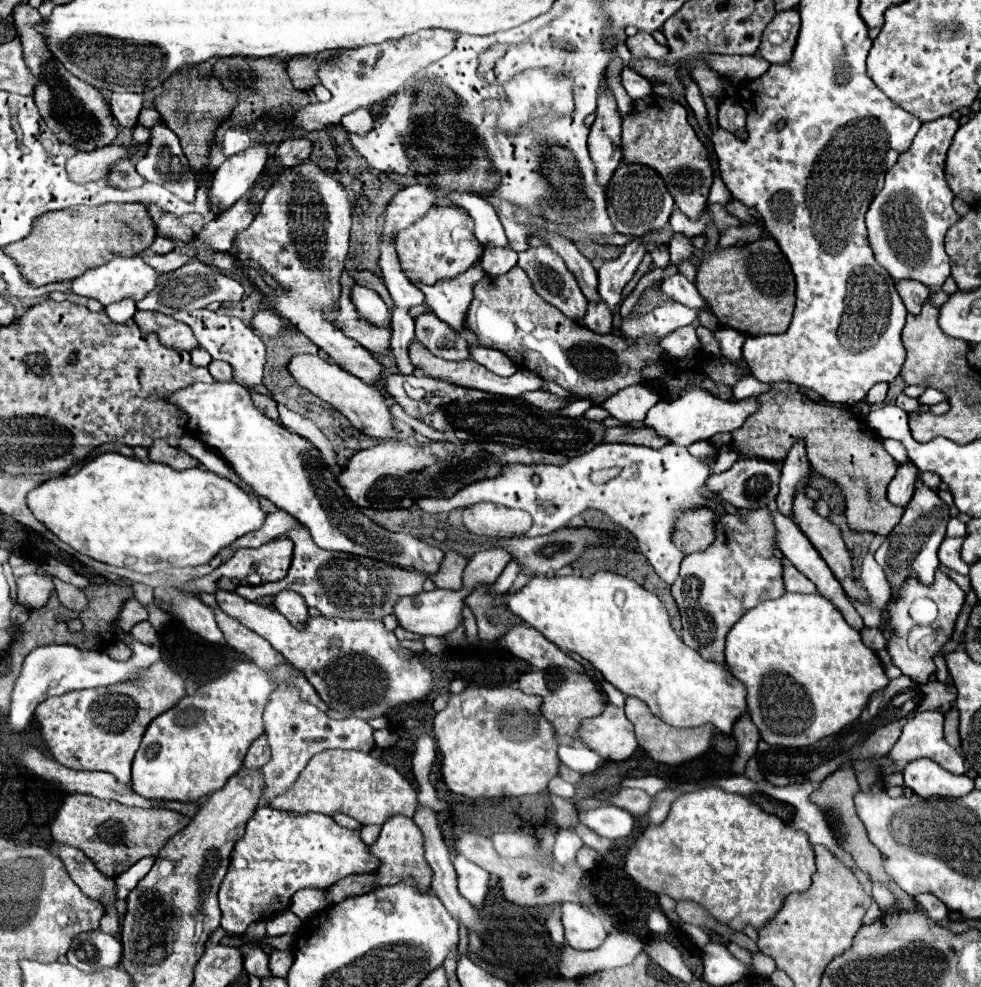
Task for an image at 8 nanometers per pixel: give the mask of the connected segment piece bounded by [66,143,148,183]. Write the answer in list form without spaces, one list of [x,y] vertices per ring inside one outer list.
[[[134,143],[132,147],[110,145],[90,153],[74,153],[66,161],[66,171],[76,183],[98,181],[110,173],[110,167],[114,167],[114,163],[122,159],[132,159],[132,151],[138,147],[148,147],[148,143]]]

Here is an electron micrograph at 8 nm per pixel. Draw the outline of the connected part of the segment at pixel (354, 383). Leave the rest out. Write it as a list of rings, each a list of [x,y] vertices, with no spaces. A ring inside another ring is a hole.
[[[308,353],[294,355],[288,363],[288,371],[300,387],[308,389],[310,393],[320,397],[322,401],[330,403],[334,409],[338,409],[342,415],[346,415],[356,429],[364,431],[366,435],[380,437],[380,439],[394,439],[396,437],[394,427],[392,427],[390,411],[388,411],[388,407],[384,403],[384,397],[382,397],[378,387],[372,387],[372,385],[364,383],[362,379],[358,379],[352,373],[338,367],[336,363],[324,361],[322,357],[308,355]]]

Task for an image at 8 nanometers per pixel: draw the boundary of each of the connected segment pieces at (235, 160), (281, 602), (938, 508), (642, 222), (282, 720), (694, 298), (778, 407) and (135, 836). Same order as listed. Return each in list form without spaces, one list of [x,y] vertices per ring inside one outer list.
[[[258,143],[250,149],[228,157],[212,177],[212,185],[208,191],[208,209],[212,215],[220,215],[230,209],[242,195],[248,193],[252,183],[264,171],[268,157],[268,145]]]
[[[280,591],[274,595],[274,607],[296,627],[302,627],[308,619],[308,605],[294,591]]]
[[[916,477],[916,493],[912,501],[908,503],[900,523],[892,529],[892,533],[886,537],[882,547],[876,551],[878,565],[886,571],[886,577],[890,581],[890,587],[898,587],[910,573],[916,573],[922,583],[930,585],[934,581],[934,571],[938,569],[938,547],[946,537],[946,523],[950,519],[948,505],[938,497],[938,493],[922,481],[922,477]]]
[[[620,163],[610,179],[610,187],[606,189],[606,201],[612,211],[610,219],[616,231],[626,235],[642,235],[652,229],[662,229],[668,223],[668,217],[674,209],[674,199],[664,185],[664,179],[646,165]]]
[[[280,685],[276,693],[270,697],[270,703],[264,711],[264,729],[268,735],[272,759],[262,767],[266,789],[264,799],[270,801],[276,795],[284,793],[294,781],[296,775],[308,765],[308,761],[326,749],[358,749],[372,751],[374,749],[374,729],[354,717],[346,719],[330,719],[326,713],[318,711],[314,705],[300,701],[298,691],[290,685]]]
[[[674,273],[674,275],[666,277],[664,281],[660,281],[660,291],[664,295],[670,295],[670,299],[674,299],[686,307],[692,307],[692,309],[706,307],[696,285],[692,281],[688,281],[686,277],[682,277],[680,273]]]
[[[774,383],[768,393],[760,395],[756,413],[752,413],[744,425],[732,433],[730,445],[744,457],[784,461],[790,447],[800,439],[806,445],[812,469],[838,485],[842,475],[860,481],[864,481],[864,475],[874,475],[874,469],[870,469],[870,463],[874,461],[868,459],[878,459],[878,481],[886,481],[886,485],[898,469],[894,459],[886,453],[882,439],[864,425],[862,417],[856,415],[852,407],[848,413],[846,405],[828,403],[818,393],[796,383]]]
[[[74,793],[68,795],[60,807],[52,823],[52,837],[58,843],[66,843],[80,849],[106,877],[118,877],[136,861],[150,855],[158,855],[164,843],[188,823],[190,817],[170,809],[126,807],[118,801],[106,801],[94,795]]]

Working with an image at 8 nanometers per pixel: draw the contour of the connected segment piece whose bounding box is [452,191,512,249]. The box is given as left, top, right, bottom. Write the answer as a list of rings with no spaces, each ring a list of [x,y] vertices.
[[[452,191],[452,203],[470,211],[476,219],[476,235],[484,241],[486,247],[504,247],[512,249],[510,241],[506,239],[504,227],[498,219],[498,213],[490,201],[474,193],[456,193]]]

